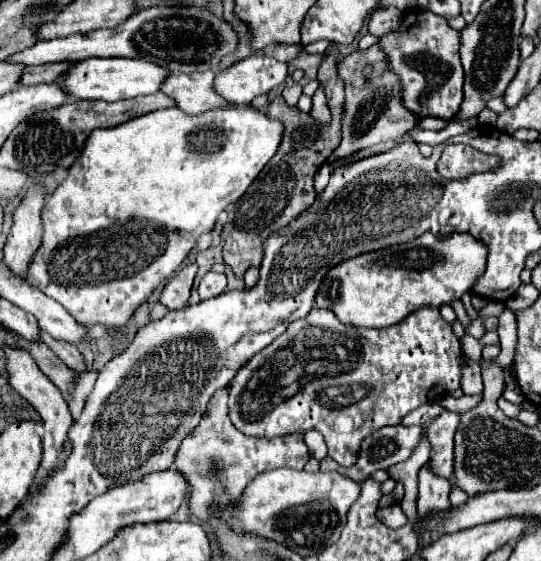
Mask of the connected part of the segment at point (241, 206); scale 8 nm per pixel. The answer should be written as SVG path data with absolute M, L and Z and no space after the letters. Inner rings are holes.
M332 45L326 51L326 57L324 57L324 61L320 65L320 71L318 71L318 79L324 85L328 107L330 107L330 113L332 113L330 125L316 123L308 113L302 113L300 123L286 123L286 101L282 97L272 99L272 103L268 107L268 115L272 115L272 117L276 117L276 119L280 119L284 123L284 127L286 127L284 129L284 139L280 143L278 153L260 171L260 175L248 187L248 191L234 205L226 207L228 223L222 229L224 265L230 265L232 273L238 279L242 279L244 273L250 267L260 267L264 241L270 235L274 235L274 233L282 231L284 227L288 227L288 223L292 219L296 219L298 215L302 215L304 211L308 211L310 205L316 201L314 175L322 167L322 163L330 157L330 153L338 147L338 139L340 139L338 115L342 115L344 91L342 91L342 81L338 79L338 75L330 75L330 71L334 71L334 63L336 61L338 61L338 51ZM300 135L302 135L302 139L316 140L298 141Z

